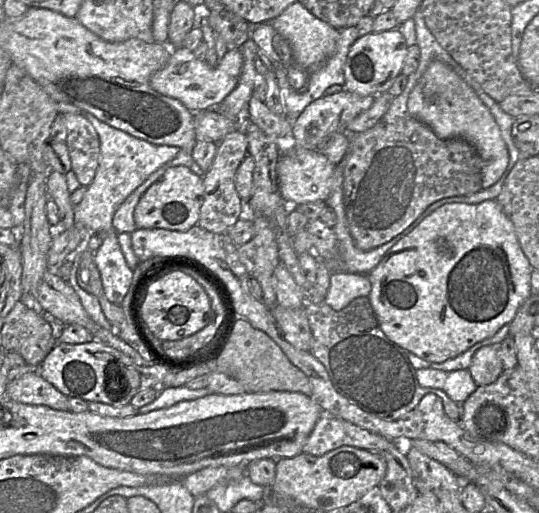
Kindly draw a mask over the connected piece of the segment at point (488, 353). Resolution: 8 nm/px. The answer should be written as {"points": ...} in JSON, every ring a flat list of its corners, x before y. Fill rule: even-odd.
{"points":[[496,343,484,346,473,356,468,370,478,386,495,382,503,372,500,345,501,343]]}

